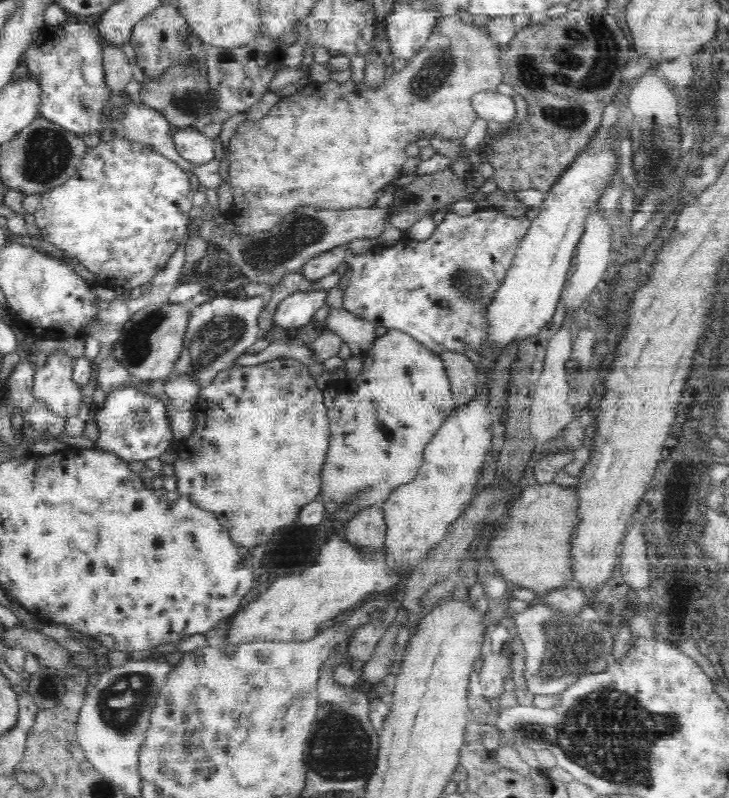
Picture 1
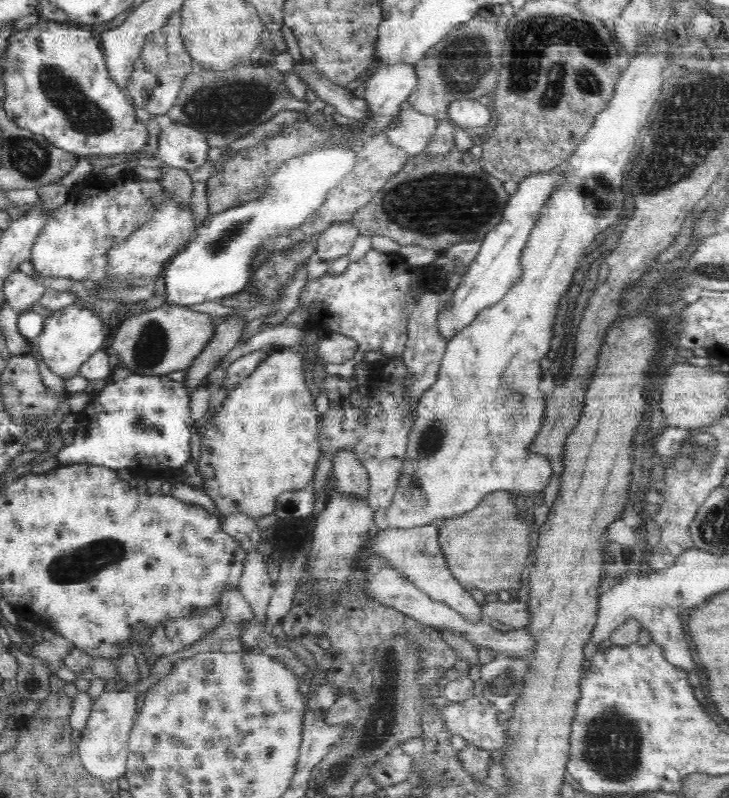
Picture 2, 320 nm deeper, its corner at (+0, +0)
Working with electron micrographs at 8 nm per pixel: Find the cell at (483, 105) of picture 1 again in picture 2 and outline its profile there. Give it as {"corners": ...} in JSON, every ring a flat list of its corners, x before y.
{"corners":[[462,99,452,101,447,110,449,120,458,128,487,126,490,122,490,105,483,105,478,99]]}

